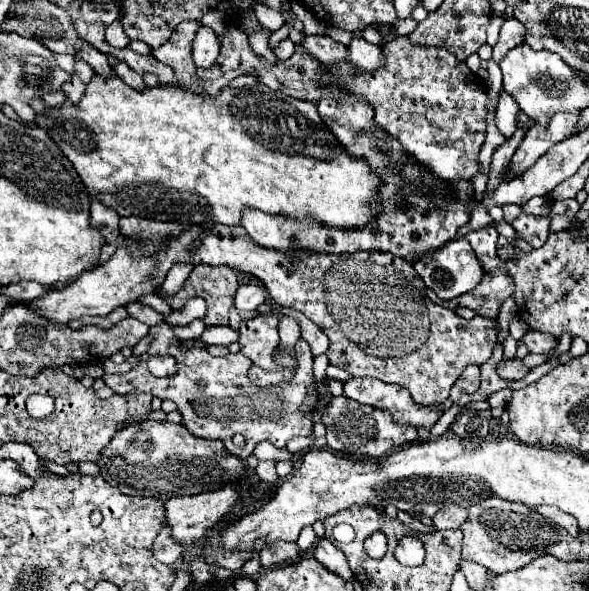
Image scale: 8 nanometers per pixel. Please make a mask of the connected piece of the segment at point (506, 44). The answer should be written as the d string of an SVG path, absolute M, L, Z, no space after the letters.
M506 18L506 22L502 24L502 30L500 30L500 38L494 46L494 52L492 52L492 60L496 64L500 64L500 60L516 46L520 46L524 42L524 26L520 22L516 22L516 18Z

